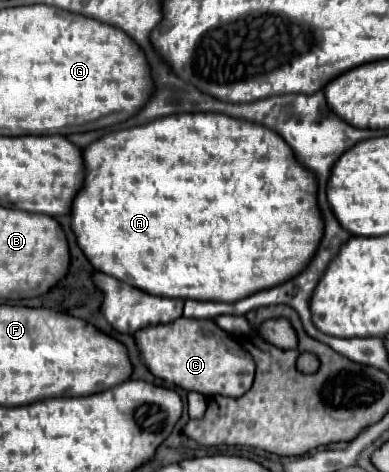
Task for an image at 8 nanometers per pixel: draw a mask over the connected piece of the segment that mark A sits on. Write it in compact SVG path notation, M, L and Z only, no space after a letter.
M214 112L172 114L172 116L156 118L142 126L110 132L98 138L96 142L88 144L82 152L82 158L84 158L84 184L72 202L72 214L70 214L70 226L76 236L76 242L96 270L114 276L120 282L132 284L134 288L140 288L148 294L182 298L182 300L236 302L252 292L290 280L292 274L296 276L296 272L300 272L304 264L308 264L308 258L314 254L322 238L320 234L324 230L324 224L316 204L316 178L306 168L302 168L302 164L294 160L292 148L276 132L270 132L266 126L230 118L226 114L214 114Z

